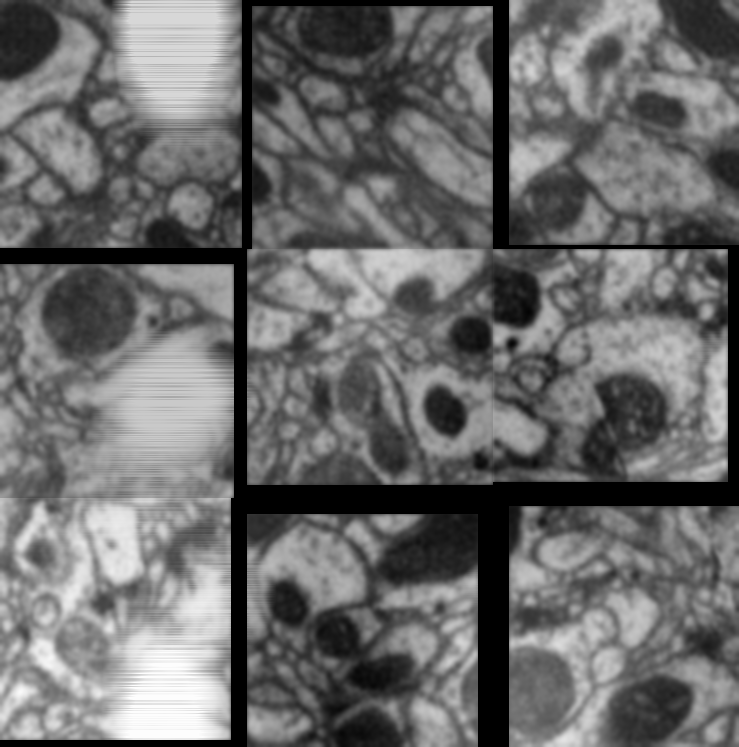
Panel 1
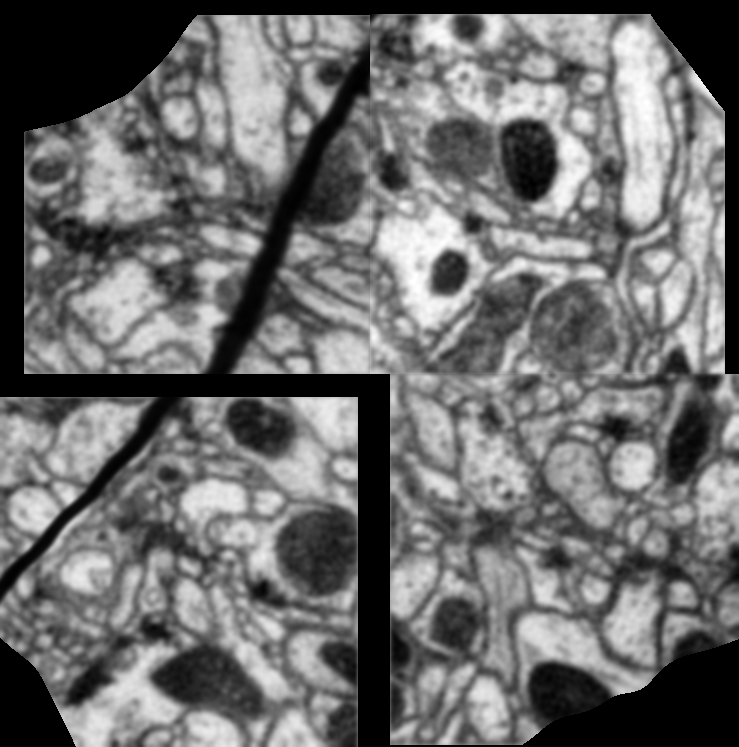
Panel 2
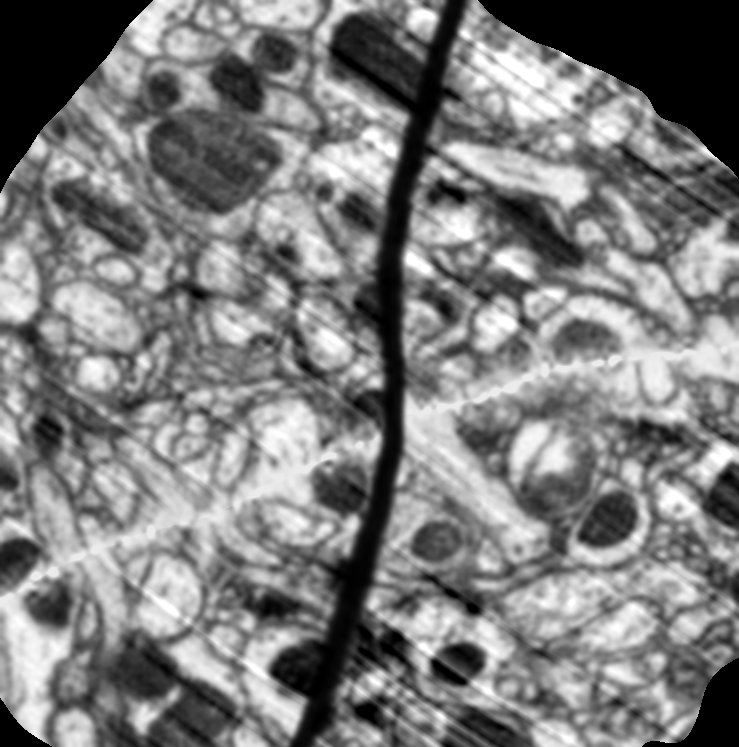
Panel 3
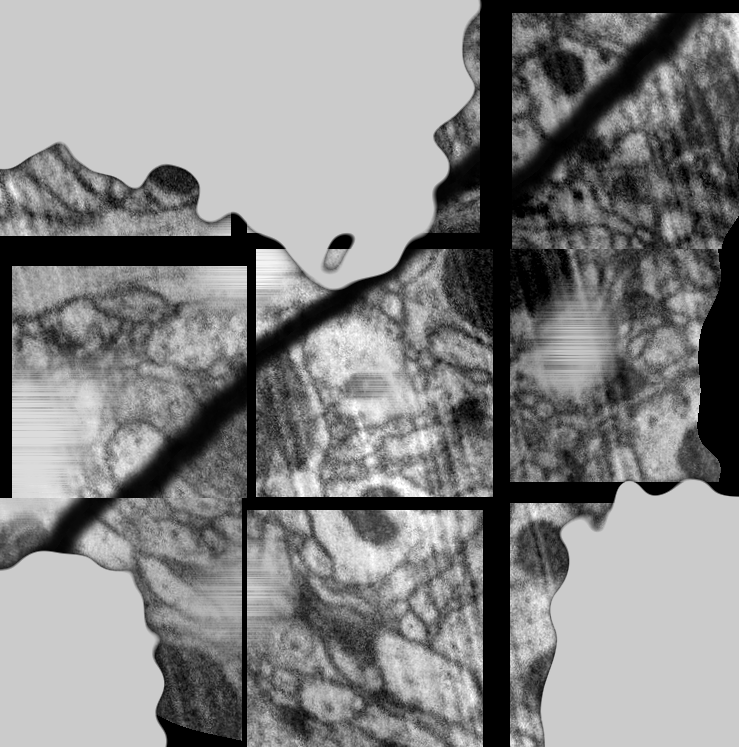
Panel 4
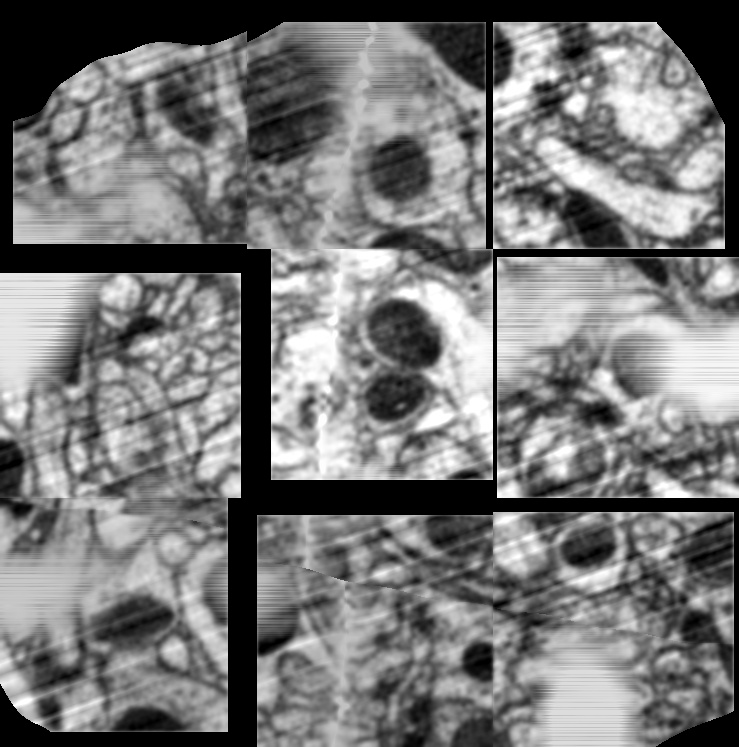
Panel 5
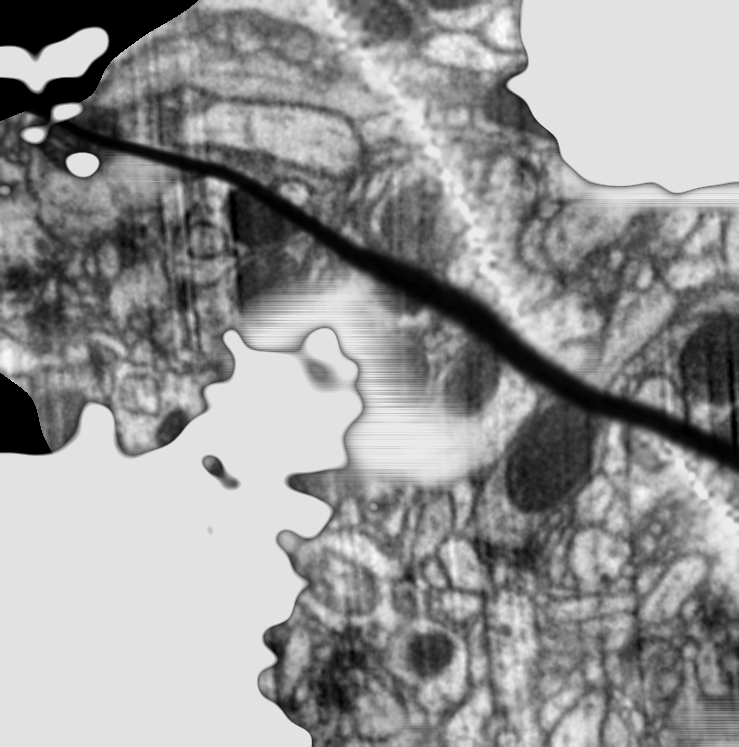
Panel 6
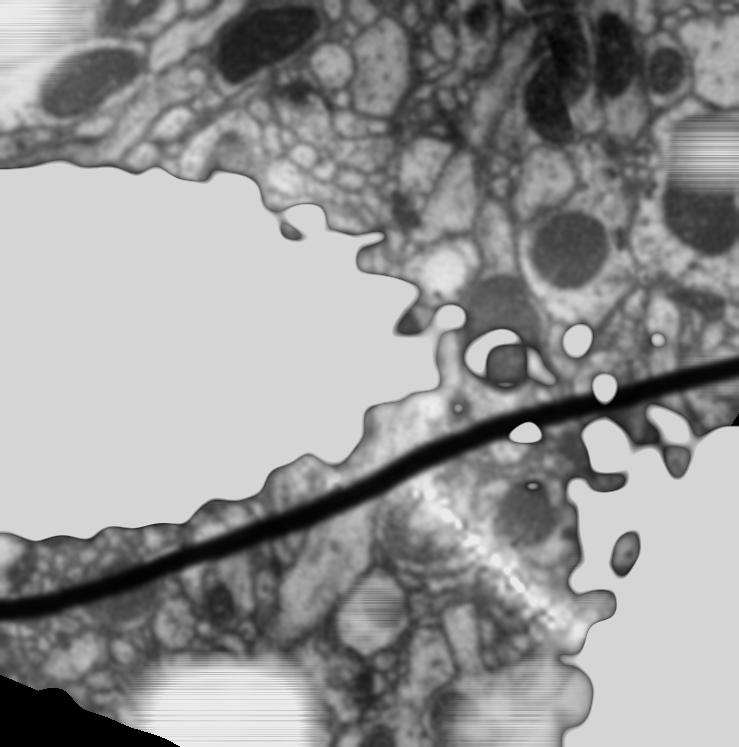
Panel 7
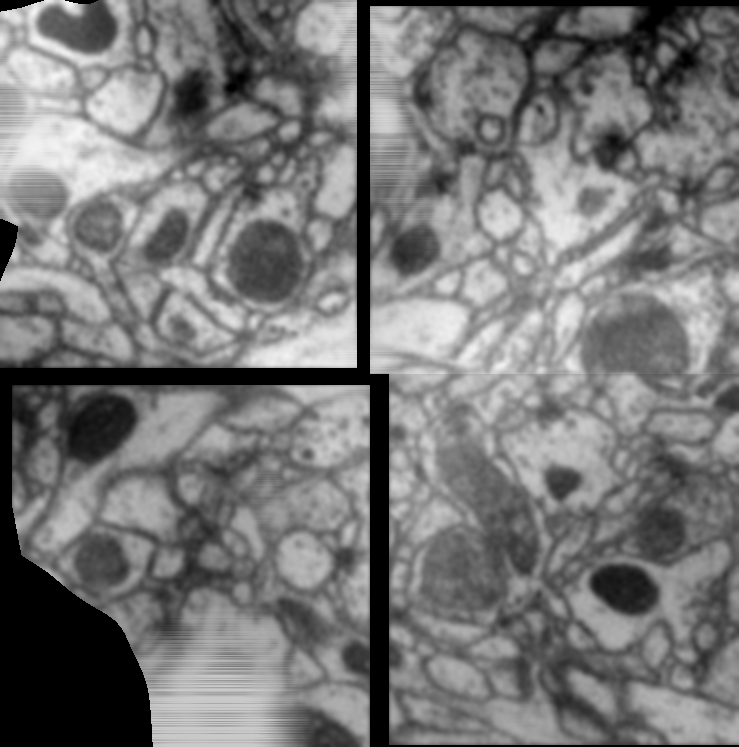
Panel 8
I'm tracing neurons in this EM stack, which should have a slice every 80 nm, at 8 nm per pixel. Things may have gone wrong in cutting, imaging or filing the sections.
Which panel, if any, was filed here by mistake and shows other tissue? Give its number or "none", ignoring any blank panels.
none

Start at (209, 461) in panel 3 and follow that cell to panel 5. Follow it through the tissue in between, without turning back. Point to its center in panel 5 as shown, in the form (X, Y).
(191, 440)

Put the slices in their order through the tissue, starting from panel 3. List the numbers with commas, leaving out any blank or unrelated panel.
3, 5, 7, 6, 1, 2, 8, 4

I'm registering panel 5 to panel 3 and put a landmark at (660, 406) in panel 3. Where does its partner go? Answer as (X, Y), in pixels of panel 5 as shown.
(674, 435)

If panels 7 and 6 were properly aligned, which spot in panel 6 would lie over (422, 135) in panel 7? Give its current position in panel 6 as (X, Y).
(586, 295)

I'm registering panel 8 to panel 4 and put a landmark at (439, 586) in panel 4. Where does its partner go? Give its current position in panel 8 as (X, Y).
(698, 633)

